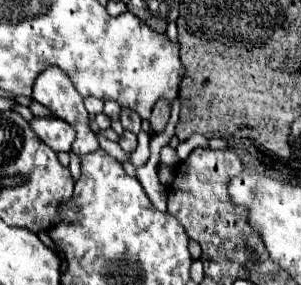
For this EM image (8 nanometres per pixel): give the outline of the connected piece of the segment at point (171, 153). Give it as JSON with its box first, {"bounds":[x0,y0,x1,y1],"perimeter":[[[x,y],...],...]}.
{"bounds":[158,145,179,168],"perimeter":[[[169,145],[164,146],[160,152],[160,161],[158,168],[161,166],[174,168],[178,163],[179,160],[177,158],[175,150]]]}

